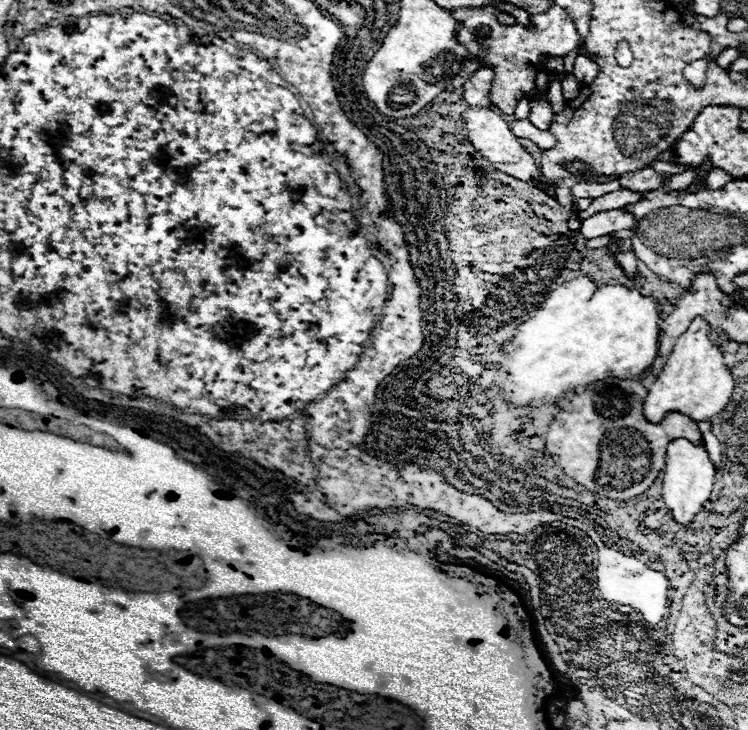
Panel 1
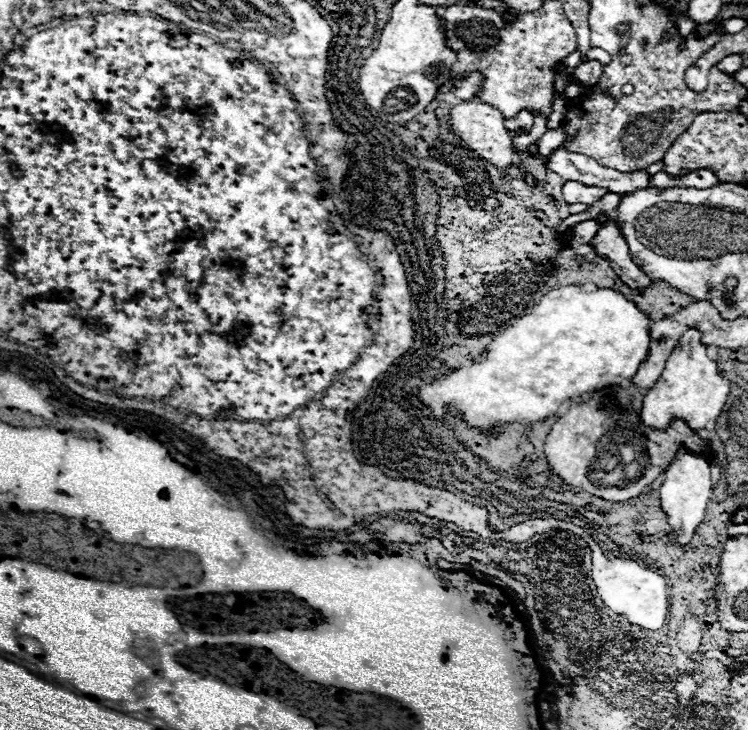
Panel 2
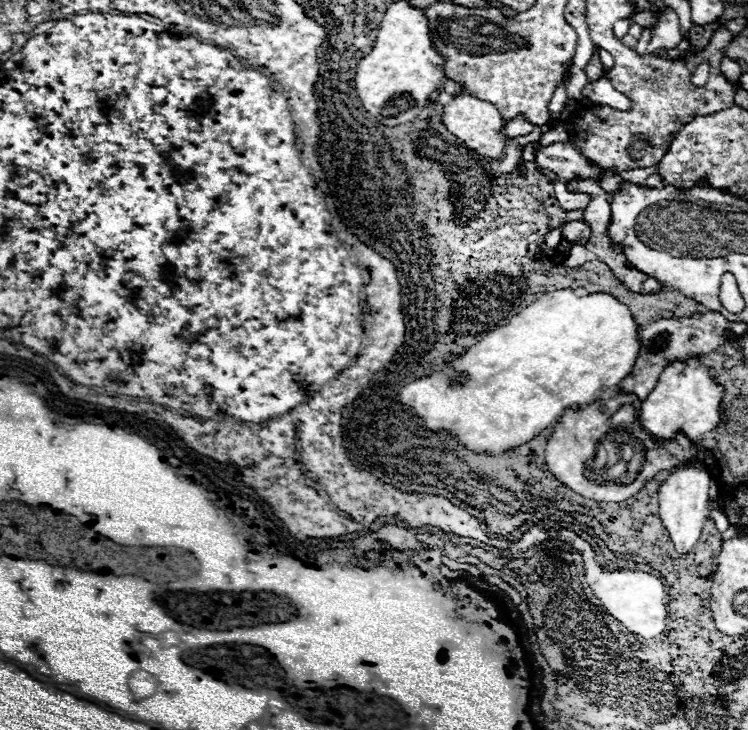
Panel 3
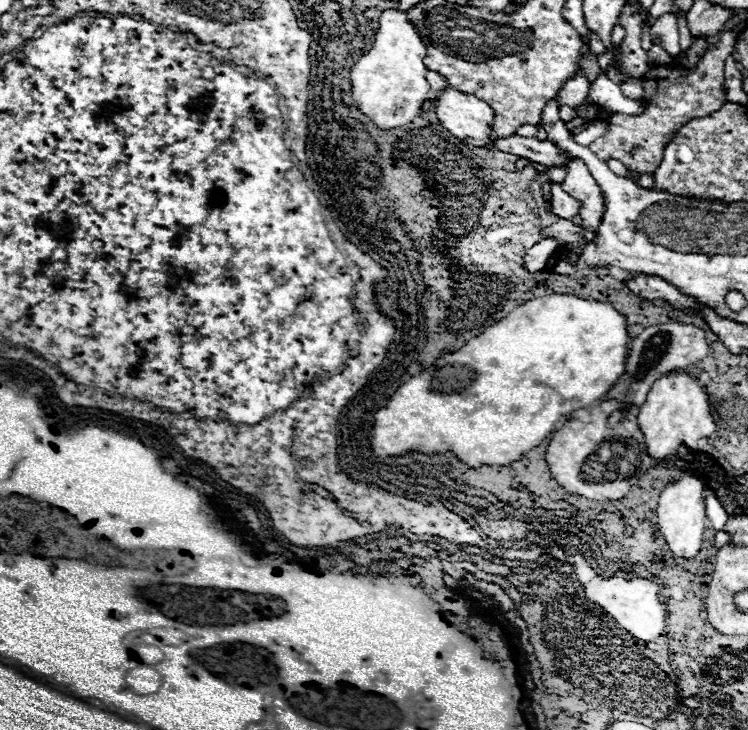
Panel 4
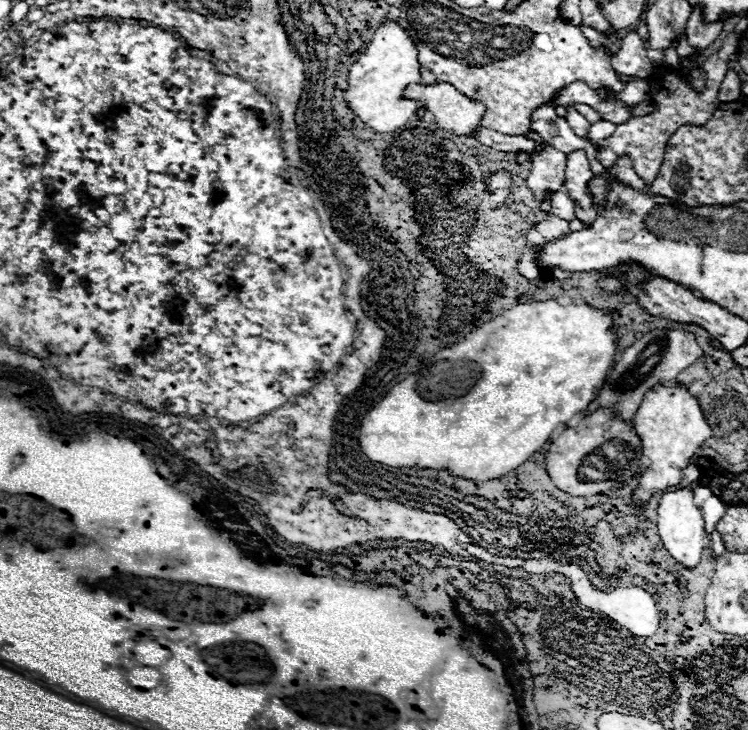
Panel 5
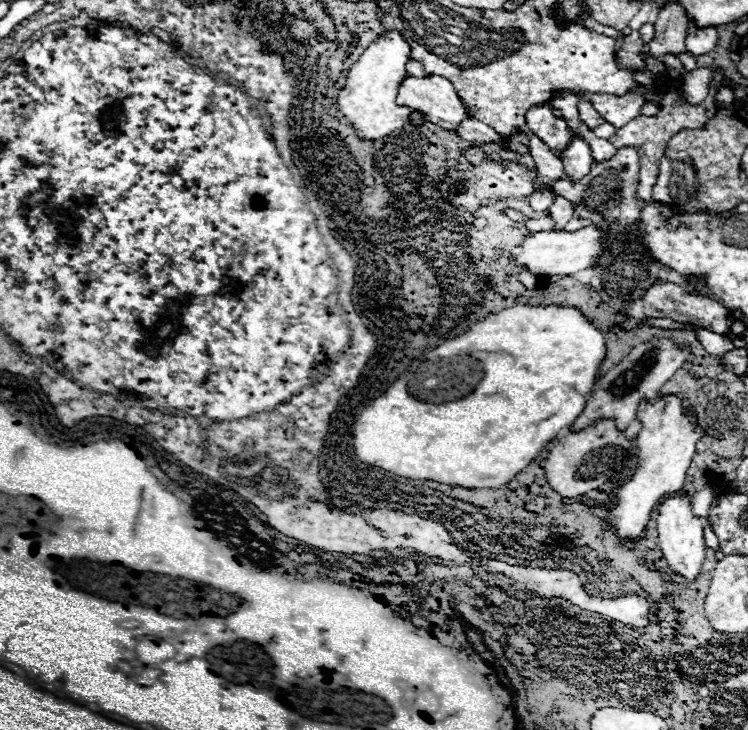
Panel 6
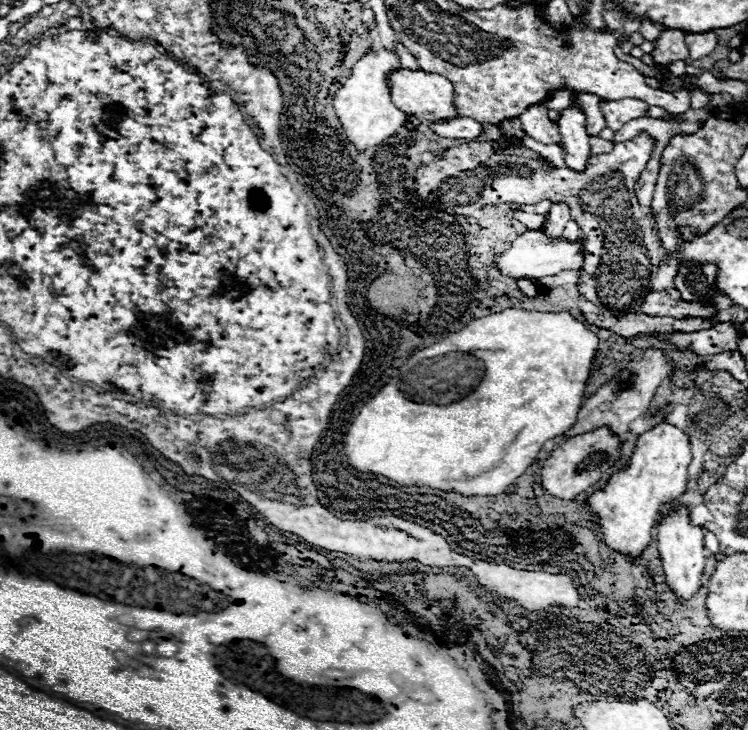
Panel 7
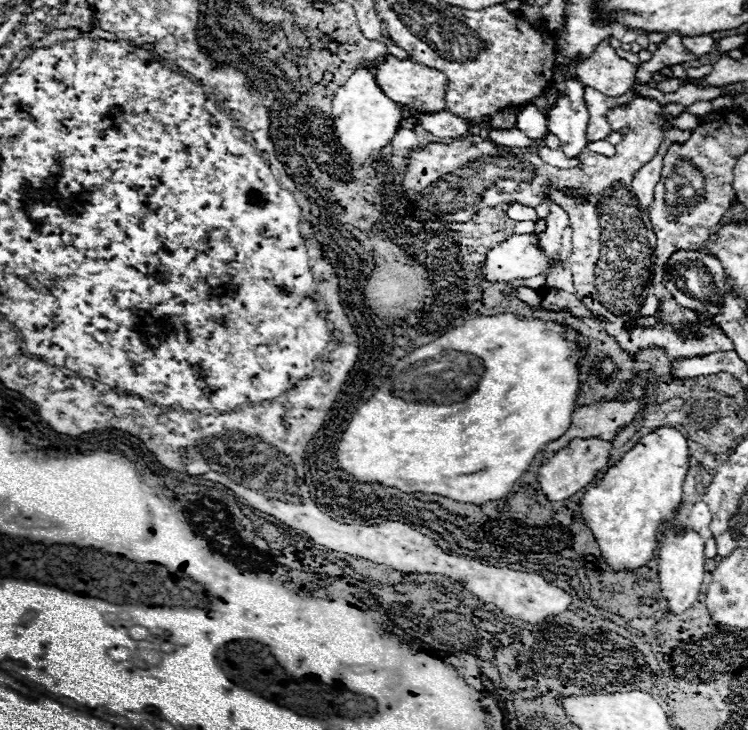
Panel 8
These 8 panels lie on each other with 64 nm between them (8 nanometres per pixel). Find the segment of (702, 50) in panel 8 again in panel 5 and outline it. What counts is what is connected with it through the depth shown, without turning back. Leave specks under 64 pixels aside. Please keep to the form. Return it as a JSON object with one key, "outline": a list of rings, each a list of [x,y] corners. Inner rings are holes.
{"outline":[[[698,8],[692,10],[690,14],[690,20],[686,24],[686,38],[688,38],[688,44],[700,52],[700,50],[706,50],[716,38],[718,34],[722,32],[722,24],[726,22],[728,18],[724,18],[722,22],[714,22],[714,24],[704,24],[702,22],[702,12]]]}

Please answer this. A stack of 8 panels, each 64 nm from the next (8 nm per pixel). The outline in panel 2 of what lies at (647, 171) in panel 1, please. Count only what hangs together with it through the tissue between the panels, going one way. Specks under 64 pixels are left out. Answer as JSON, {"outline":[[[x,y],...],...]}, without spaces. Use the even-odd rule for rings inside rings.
{"outline":[[[558,146],[548,154],[546,168],[562,176],[564,180],[574,180],[586,186],[606,188],[608,192],[614,192],[614,194],[626,194],[626,192],[648,188],[648,178],[650,178],[646,170],[624,174],[618,170],[604,168],[592,158],[570,152],[564,146]]]}

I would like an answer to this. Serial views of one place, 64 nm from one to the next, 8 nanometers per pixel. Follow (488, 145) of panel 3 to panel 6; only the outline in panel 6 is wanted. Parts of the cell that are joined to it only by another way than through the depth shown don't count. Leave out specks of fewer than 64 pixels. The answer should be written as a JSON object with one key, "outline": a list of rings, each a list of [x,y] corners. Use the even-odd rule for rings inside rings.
{"outline":[[[442,76],[404,78],[396,94],[396,104],[422,112],[426,120],[444,130],[456,130],[462,120],[472,118],[464,110],[464,102],[458,98],[452,82]]]}

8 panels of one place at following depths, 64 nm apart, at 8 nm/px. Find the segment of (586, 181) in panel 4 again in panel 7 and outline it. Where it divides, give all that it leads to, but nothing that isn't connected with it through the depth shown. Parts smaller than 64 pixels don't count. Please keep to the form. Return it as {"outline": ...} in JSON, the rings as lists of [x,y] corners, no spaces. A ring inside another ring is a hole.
{"outline":[[[572,90],[572,94],[576,96],[574,104],[566,110],[560,110],[560,118],[556,120],[556,124],[562,136],[560,148],[564,152],[566,166],[572,170],[584,170],[590,158],[590,144],[588,144],[590,136],[586,134],[586,116],[578,102],[580,92]]]}

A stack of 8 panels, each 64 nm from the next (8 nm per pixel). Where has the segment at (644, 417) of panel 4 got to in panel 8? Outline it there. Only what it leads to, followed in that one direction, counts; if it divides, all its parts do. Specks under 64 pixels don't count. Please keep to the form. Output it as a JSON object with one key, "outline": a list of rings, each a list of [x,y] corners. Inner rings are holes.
{"outline":[[[658,428],[642,436],[622,460],[604,472],[596,486],[582,494],[578,502],[582,520],[592,530],[600,554],[612,570],[634,572],[652,560],[662,526],[676,516],[686,470],[686,438],[674,428]]]}

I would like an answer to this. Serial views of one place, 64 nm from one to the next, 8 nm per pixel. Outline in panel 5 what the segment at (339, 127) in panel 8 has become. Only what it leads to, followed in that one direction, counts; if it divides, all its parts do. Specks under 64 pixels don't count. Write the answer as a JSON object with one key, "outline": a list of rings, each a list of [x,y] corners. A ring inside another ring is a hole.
{"outline":[[[386,20],[374,34],[374,40],[366,48],[366,52],[358,58],[356,64],[350,68],[348,76],[348,90],[344,92],[344,100],[348,108],[374,132],[394,132],[402,128],[406,122],[414,120],[416,116],[416,102],[404,100],[402,90],[408,84],[420,82],[420,62],[416,54],[414,42],[408,34],[398,26],[394,20]]]}

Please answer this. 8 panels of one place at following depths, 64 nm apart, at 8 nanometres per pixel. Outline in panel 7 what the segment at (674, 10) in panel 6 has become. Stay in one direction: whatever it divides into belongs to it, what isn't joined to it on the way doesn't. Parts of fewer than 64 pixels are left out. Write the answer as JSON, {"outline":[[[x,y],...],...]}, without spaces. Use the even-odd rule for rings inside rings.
{"outline":[[[662,30],[660,38],[654,42],[654,50],[650,52],[656,66],[666,66],[676,60],[686,60],[688,48],[684,44],[684,32],[682,30]]]}

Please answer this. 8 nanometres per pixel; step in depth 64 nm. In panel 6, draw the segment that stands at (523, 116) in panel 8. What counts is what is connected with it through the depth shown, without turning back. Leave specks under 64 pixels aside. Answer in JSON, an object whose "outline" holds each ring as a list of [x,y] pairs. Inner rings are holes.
{"outline":[[[548,104],[532,106],[532,110],[528,110],[526,130],[530,134],[538,136],[550,148],[558,148],[558,150],[564,150],[570,140],[570,132],[568,132],[566,122],[562,118],[554,118],[552,108]]]}

